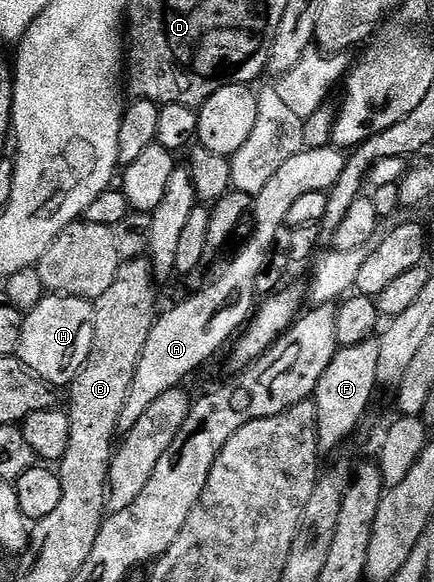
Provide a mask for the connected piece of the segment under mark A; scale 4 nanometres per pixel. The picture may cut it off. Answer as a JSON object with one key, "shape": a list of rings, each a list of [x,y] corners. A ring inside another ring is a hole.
{"shape":[[[314,146],[291,156],[291,160],[287,160],[287,164],[283,164],[279,172],[271,176],[271,180],[267,180],[263,192],[252,199],[251,222],[253,218],[257,227],[242,244],[241,251],[210,280],[209,286],[183,299],[178,306],[171,307],[165,315],[162,313],[154,321],[135,368],[135,380],[131,380],[131,392],[127,392],[127,400],[119,416],[118,431],[135,428],[139,416],[143,416],[143,412],[147,412],[147,408],[151,408],[151,404],[163,396],[163,392],[180,387],[188,374],[203,365],[225,341],[228,343],[248,323],[255,309],[255,276],[265,270],[265,261],[279,237],[277,226],[285,226],[285,217],[287,212],[291,212],[291,204],[295,204],[299,196],[307,196],[307,192],[332,190],[339,176],[343,176],[347,154],[344,149],[336,150],[335,146]]]}

